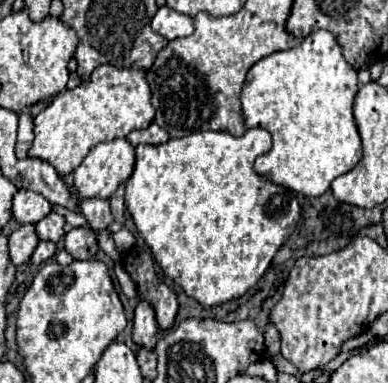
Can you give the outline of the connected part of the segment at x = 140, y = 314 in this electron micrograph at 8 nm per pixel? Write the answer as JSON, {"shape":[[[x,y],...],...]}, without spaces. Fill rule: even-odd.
{"shape":[[[140,300],[136,306],[132,338],[140,348],[148,348],[148,350],[154,350],[156,340],[158,340],[158,324],[154,318],[154,310],[144,300]]]}

